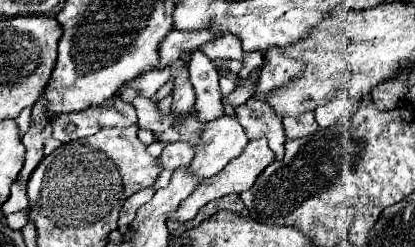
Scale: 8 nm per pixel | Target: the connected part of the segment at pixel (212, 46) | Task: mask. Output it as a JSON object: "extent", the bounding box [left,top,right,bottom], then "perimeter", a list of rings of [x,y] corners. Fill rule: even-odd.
{"extent":[197,35,243,61],"perimeter":[[[225,35],[215,41],[207,41],[205,45],[197,49],[201,49],[201,53],[207,53],[207,57],[225,57],[225,59],[237,59],[237,61],[243,59],[241,43],[235,41],[233,35]]]}

